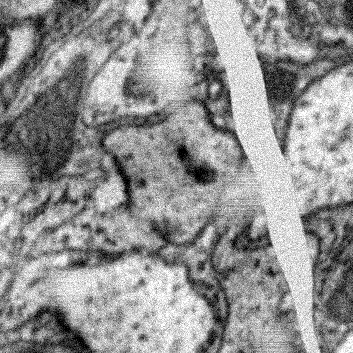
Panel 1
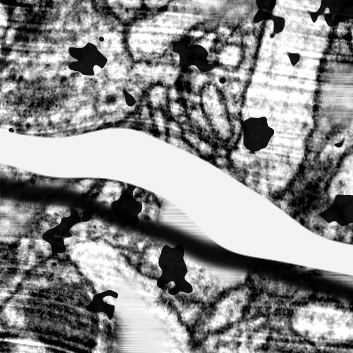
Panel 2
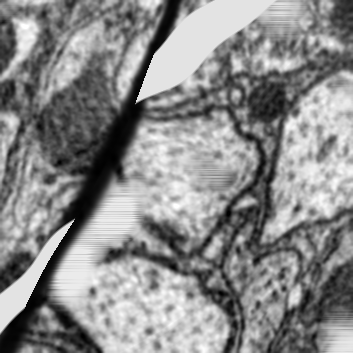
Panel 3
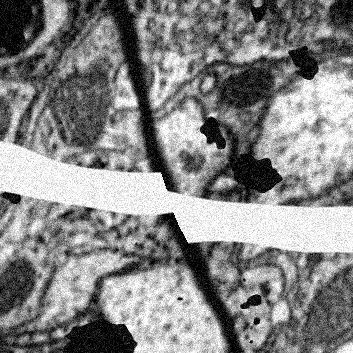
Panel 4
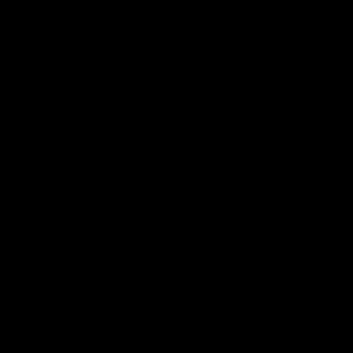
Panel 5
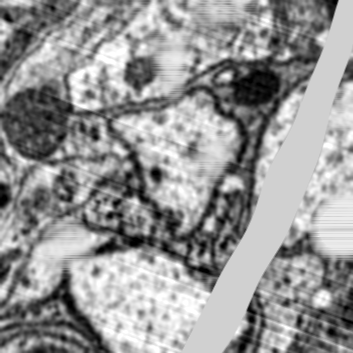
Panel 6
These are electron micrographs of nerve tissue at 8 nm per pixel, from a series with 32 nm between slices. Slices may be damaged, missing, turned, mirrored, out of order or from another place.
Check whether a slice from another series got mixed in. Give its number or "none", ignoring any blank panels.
2

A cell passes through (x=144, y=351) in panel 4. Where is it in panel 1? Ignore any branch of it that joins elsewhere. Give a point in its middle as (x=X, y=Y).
(x=140, y=315)

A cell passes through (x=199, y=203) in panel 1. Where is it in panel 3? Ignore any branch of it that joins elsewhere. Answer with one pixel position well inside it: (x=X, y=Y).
(x=188, y=170)

